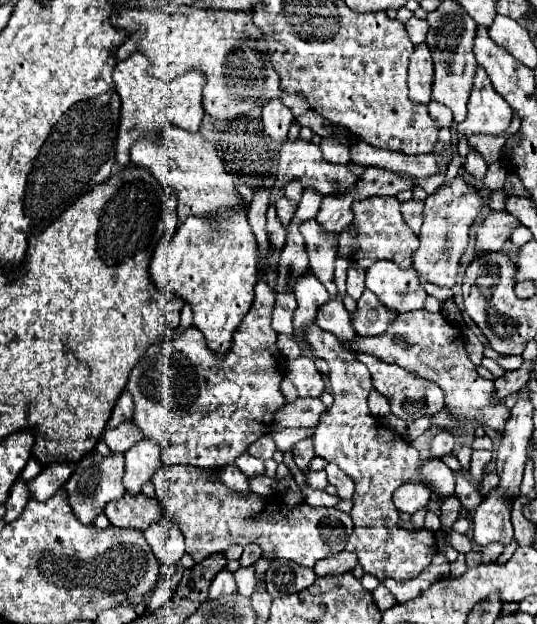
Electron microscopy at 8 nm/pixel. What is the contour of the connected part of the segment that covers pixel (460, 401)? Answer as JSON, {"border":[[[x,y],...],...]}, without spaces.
{"border":[[[414,310],[400,314],[384,334],[372,338],[356,336],[354,340],[346,342],[346,346],[354,352],[372,354],[384,362],[398,364],[426,380],[436,382],[444,390],[444,402],[448,412],[462,418],[464,424],[470,420],[478,420],[484,426],[504,432],[504,422],[508,420],[510,410],[504,404],[492,400],[494,384],[490,380],[484,380],[476,372],[476,366],[466,354],[462,330],[458,326],[452,326],[440,312],[432,314],[428,310]]]}

